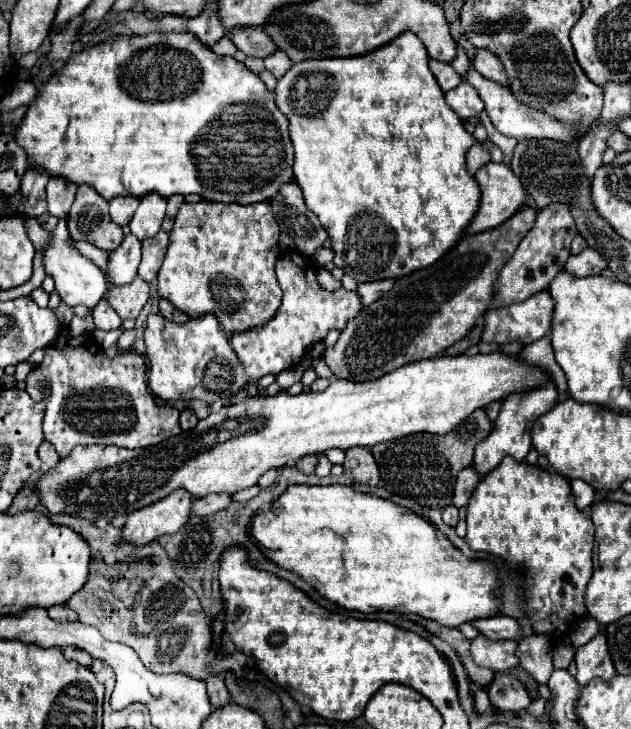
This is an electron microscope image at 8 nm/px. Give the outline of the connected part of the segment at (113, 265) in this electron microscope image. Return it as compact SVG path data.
M126 235L124 243L110 253L108 281L112 285L128 285L138 275L138 265L142 259L142 241L136 235Z

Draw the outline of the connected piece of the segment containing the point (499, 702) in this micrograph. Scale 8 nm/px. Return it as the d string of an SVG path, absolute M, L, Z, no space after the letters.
M498 673L490 683L490 703L498 711L518 713L530 705L530 697L514 675Z

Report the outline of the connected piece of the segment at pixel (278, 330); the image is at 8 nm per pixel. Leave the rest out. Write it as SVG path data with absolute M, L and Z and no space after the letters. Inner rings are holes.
M298 251L284 253L278 259L276 277L284 291L284 299L276 317L270 319L264 327L256 327L230 337L238 359L248 371L250 383L268 373L280 373L284 369L290 369L292 365L298 365L310 345L324 341L330 329L342 331L348 319L352 319L352 315L356 315L362 305L360 295L356 295L356 291L346 291L344 287L340 287L338 291L322 289L316 281L310 259L300 255Z

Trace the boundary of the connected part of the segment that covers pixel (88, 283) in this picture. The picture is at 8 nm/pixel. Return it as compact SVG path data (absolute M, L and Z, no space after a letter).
M60 219L58 225L54 227L54 231L50 233L50 241L42 249L42 263L44 263L46 275L50 275L54 279L56 291L62 297L62 301L72 307L78 303L84 303L88 309L94 309L96 303L104 297L104 293L108 289L108 281L104 279L102 269L96 267L88 257L80 255L76 251L76 247L72 245L64 219Z

